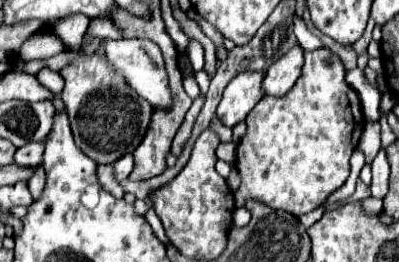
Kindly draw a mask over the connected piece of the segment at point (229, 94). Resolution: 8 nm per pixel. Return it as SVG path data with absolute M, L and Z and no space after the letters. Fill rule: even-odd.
M241 72L229 82L217 106L217 118L225 126L233 128L235 124L243 122L253 106L263 98L261 78L261 72Z

